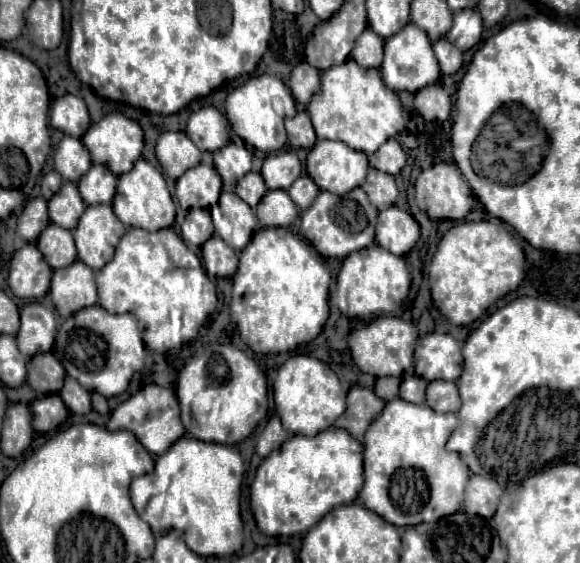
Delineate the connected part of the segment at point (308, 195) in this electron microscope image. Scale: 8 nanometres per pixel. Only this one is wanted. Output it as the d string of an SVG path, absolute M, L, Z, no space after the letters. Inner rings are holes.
M300 176L292 186L290 186L290 190L288 190L288 194L290 194L290 198L302 208L302 210L306 210L312 202L314 202L314 198L318 196L318 186L314 186L314 180L310 178L310 176Z

